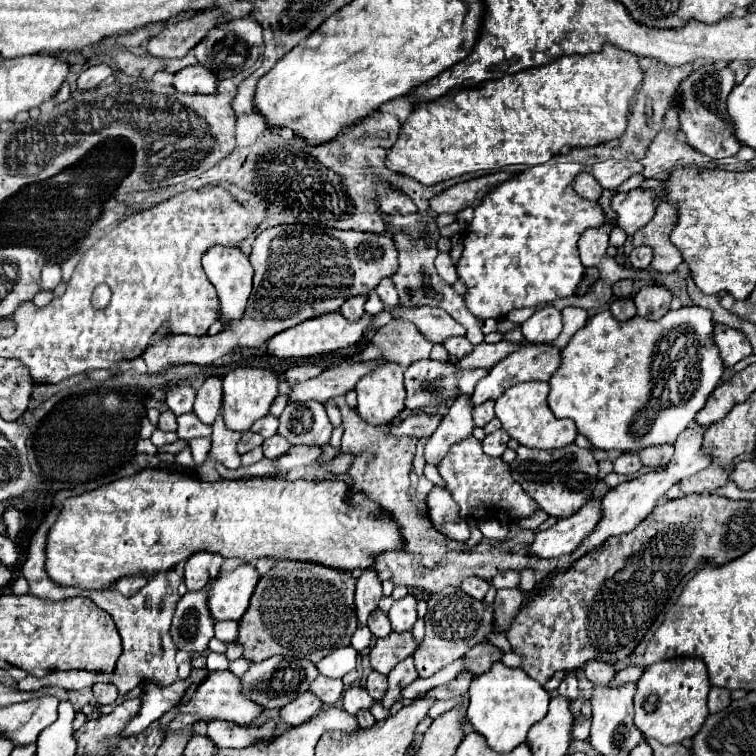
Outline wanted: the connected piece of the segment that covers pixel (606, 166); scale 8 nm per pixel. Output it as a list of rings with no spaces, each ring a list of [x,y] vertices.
[[[604,160],[592,166],[592,176],[598,180],[602,188],[614,190],[624,180],[628,180],[634,174],[640,174],[644,168],[636,160]]]

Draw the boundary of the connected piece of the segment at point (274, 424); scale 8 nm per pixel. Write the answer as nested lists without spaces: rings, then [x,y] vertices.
[[[264,416],[262,420],[256,420],[256,424],[250,430],[262,434],[264,438],[270,438],[276,434],[276,428],[278,428],[278,418],[276,416]]]

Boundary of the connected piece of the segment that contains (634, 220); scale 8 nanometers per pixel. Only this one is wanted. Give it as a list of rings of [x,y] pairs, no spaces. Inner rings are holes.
[[[636,188],[626,194],[616,194],[612,200],[612,208],[618,214],[618,226],[628,236],[652,220],[656,204],[656,194],[650,188]]]

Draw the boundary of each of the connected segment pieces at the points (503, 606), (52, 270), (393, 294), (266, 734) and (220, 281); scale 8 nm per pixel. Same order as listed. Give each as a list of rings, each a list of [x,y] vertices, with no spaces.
[[[500,590],[496,594],[496,600],[494,600],[494,624],[496,624],[496,630],[500,632],[506,632],[512,618],[518,614],[522,606],[522,592],[516,590]]]
[[[44,264],[42,278],[40,278],[40,288],[42,290],[54,290],[58,284],[60,284],[60,266]]]
[[[386,278],[386,280],[382,280],[382,282],[378,284],[376,294],[380,296],[380,300],[382,300],[388,308],[398,306],[398,292],[396,292],[396,288],[394,288],[394,284],[392,284],[390,278]]]
[[[214,720],[208,722],[206,736],[216,744],[216,748],[246,748],[258,742],[258,736],[268,740],[274,730],[276,730],[274,722],[268,722],[260,728],[248,728],[248,726],[230,724],[226,720]]]
[[[214,246],[202,258],[204,272],[218,292],[220,314],[226,322],[244,316],[252,292],[252,266],[238,248]]]

